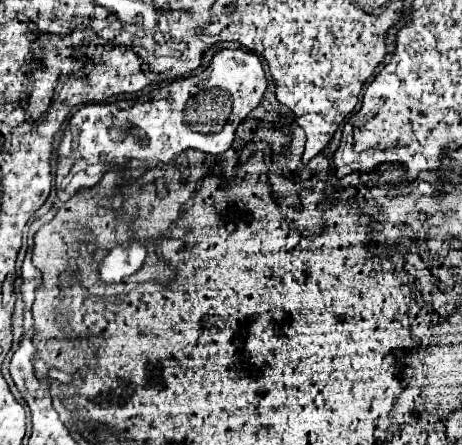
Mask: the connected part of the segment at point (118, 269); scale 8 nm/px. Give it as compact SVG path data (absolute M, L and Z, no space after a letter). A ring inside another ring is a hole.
M133 243L129 249L115 247L107 253L107 257L101 261L99 273L105 283L121 281L127 275L133 275L141 269L145 259L145 247L141 243Z

